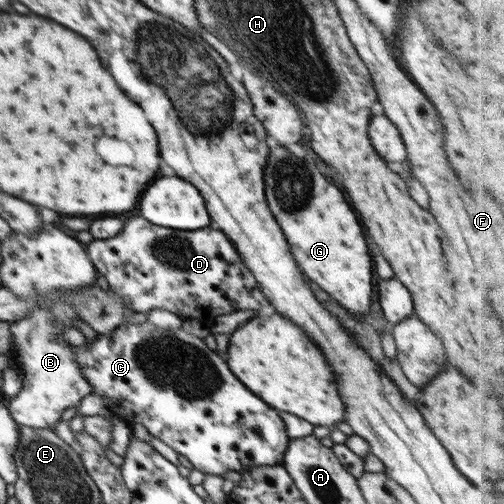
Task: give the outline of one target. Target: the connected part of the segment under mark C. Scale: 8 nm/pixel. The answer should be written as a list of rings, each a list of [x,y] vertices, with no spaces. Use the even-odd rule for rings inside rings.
[[[148,321],[136,325],[124,322],[110,334],[98,333],[95,341],[87,340],[86,345],[73,347],[80,372],[93,387],[94,394],[120,404],[121,413],[142,412],[132,414],[132,422],[143,424],[151,436],[159,438],[178,454],[188,458],[196,470],[222,476],[224,472],[283,464],[290,438],[278,412],[268,408],[268,404],[244,388],[224,358],[212,350],[205,339],[182,328],[164,330]]]

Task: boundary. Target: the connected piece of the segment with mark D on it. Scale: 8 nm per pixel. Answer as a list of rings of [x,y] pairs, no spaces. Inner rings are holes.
[[[136,216],[124,223],[122,232],[118,236],[108,237],[104,240],[95,239],[88,243],[87,256],[96,270],[104,275],[109,288],[136,313],[148,313],[152,309],[164,309],[175,313],[182,320],[199,320],[212,322],[222,314],[233,314],[236,310],[260,310],[268,301],[258,286],[258,282],[232,242],[220,230],[200,228],[194,231],[172,230],[160,228]]]

